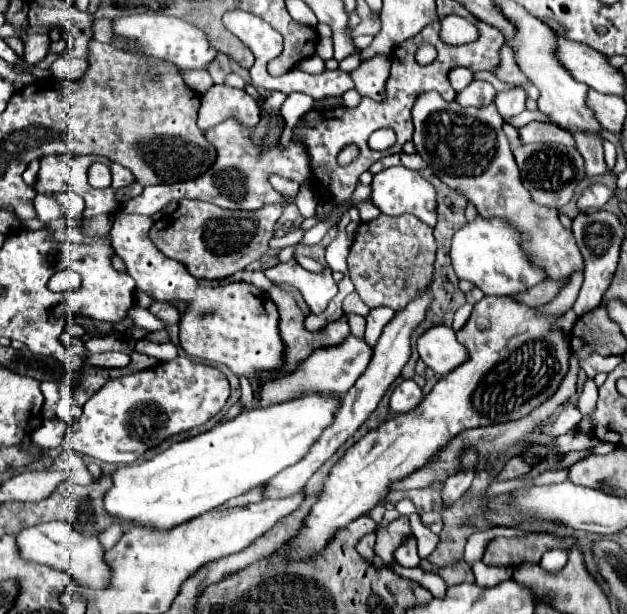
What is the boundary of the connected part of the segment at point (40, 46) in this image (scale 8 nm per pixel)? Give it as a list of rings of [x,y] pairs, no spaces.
[[[22,33],[20,39],[24,43],[22,61],[26,65],[34,67],[38,61],[42,61],[46,57],[48,47],[50,47],[50,39],[44,33]]]

